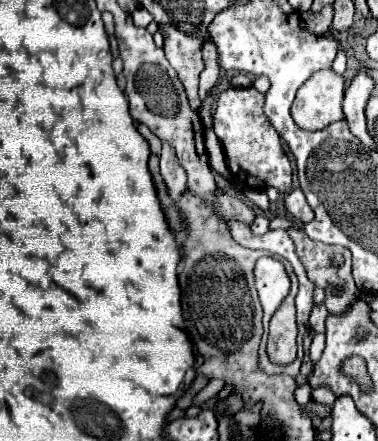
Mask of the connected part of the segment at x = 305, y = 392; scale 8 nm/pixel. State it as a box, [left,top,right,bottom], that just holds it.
[294,384,312,406]

